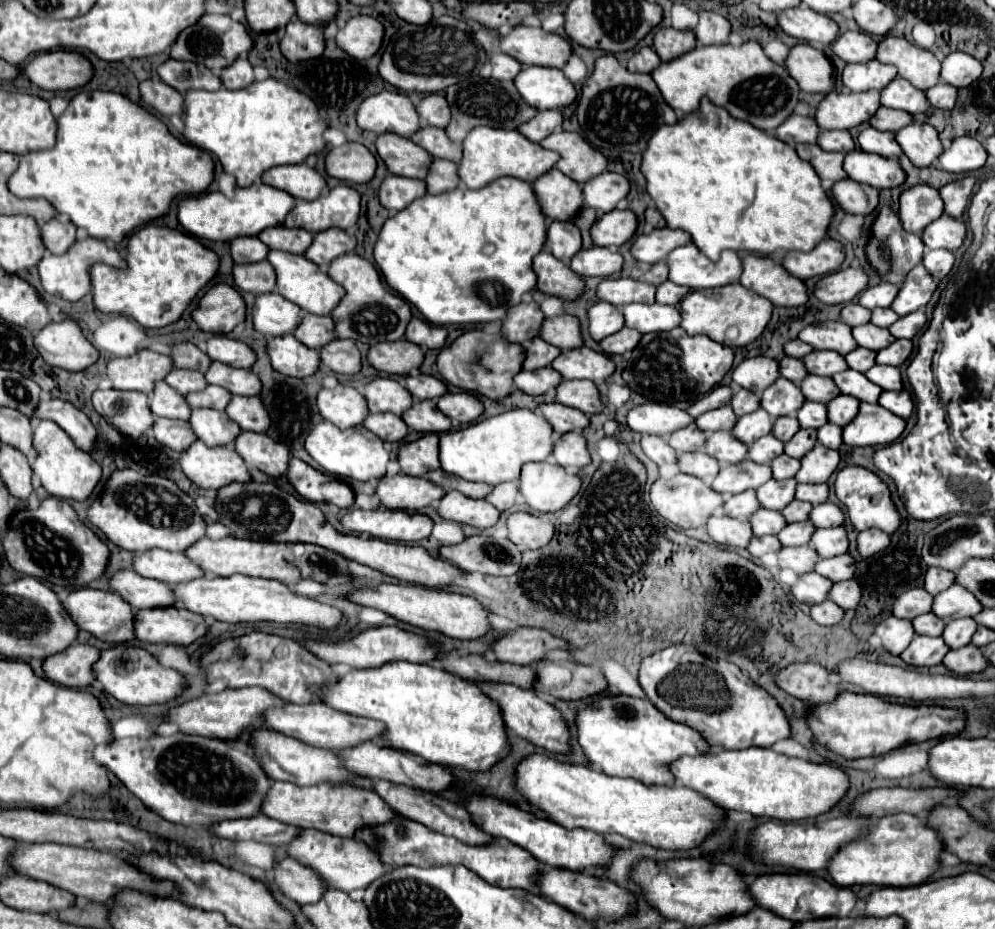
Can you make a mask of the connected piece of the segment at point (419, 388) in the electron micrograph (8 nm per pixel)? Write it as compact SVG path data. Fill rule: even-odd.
M417 375L417 377L405 377L403 385L407 387L407 391L413 395L415 401L423 401L423 399L437 399L441 397L441 393L447 391L445 383L433 375Z

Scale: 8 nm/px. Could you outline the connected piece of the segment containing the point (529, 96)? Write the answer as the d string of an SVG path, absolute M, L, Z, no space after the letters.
M523 65L513 83L521 97L537 111L565 107L577 97L573 83L563 75L561 69L553 67Z

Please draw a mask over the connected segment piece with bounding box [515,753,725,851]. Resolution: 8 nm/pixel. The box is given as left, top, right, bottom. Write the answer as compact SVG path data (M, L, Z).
M531 753L523 757L515 765L515 789L529 801L531 807L543 811L547 819L563 825L563 827L583 827L595 833L619 833L631 841L649 843L659 849L693 849L699 845L707 833L713 829L713 823L717 823L723 817L723 809L705 801L705 797L697 797L691 789L685 789L681 785L675 787L663 787L663 785L645 785L637 779L623 779L623 777L609 777L597 769L585 767L585 765L571 765L563 763L559 759Z

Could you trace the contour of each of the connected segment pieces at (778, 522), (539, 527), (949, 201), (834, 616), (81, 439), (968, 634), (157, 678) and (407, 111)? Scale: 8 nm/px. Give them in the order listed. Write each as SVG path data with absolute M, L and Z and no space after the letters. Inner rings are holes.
M759 507L755 513L751 513L749 523L751 523L753 535L757 535L757 537L775 535L777 529L783 529L787 525L787 521L783 521L779 511L771 511L765 507Z
M513 513L507 517L509 541L521 549L541 549L553 537L553 523L541 523L531 513Z
M967 175L963 179L957 179L957 181L951 181L947 185L943 185L939 189L939 195L945 203L945 213L951 215L951 217L961 217L963 209L967 207L967 199L973 191L973 185L975 185L975 177L973 175Z
M825 599L823 603L817 603L817 605L811 605L811 619L815 621L815 623L819 623L819 625L835 625L835 623L839 623L841 621L841 617L843 617L843 609L841 607L837 607L837 605L833 605L833 601L829 601L829 599Z
M41 399L35 407L37 419L51 419L55 421L69 437L73 437L75 445L83 451L93 449L93 437L95 429L89 421L89 417L73 407L71 403L63 399Z
M963 617L963 619L953 619L945 625L943 629L943 639L947 643L949 649L957 649L963 645L969 645L973 633L977 629L977 623L971 617Z
M115 645L101 651L101 657L93 663L93 675L103 685L105 693L127 705L167 703L185 687L185 679L175 669L161 667L153 655L133 645Z
M399 91L369 95L357 109L357 125L377 135L397 133L403 137L411 137L421 127L411 99Z

